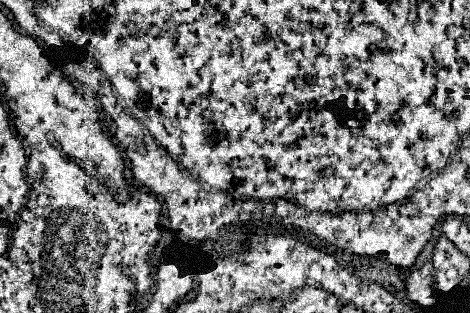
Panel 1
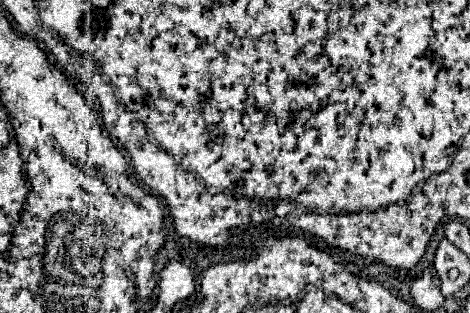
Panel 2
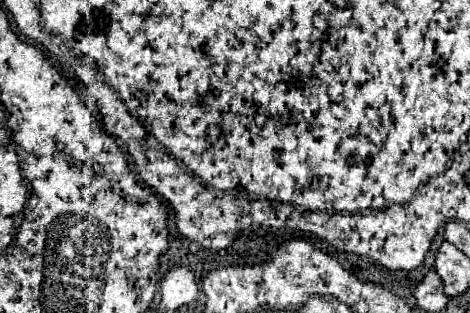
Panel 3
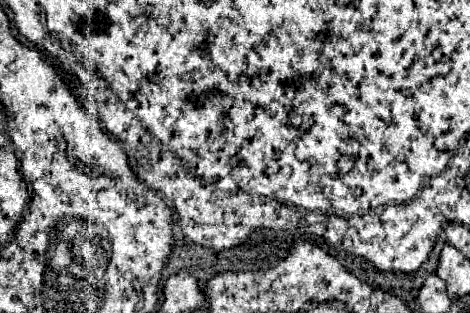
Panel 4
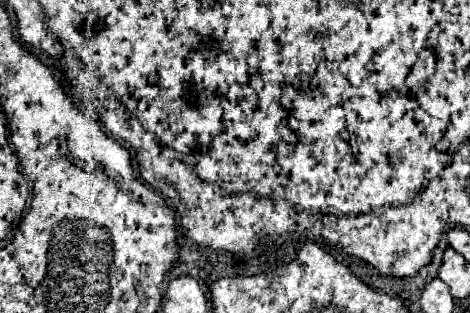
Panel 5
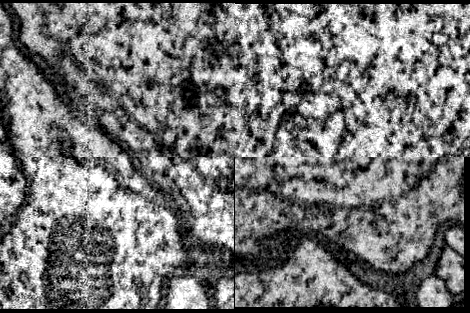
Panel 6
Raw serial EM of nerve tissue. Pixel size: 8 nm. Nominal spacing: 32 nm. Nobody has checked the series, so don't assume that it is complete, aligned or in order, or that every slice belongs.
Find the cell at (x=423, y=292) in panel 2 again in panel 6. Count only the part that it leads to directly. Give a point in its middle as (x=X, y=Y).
(x=434, y=298)

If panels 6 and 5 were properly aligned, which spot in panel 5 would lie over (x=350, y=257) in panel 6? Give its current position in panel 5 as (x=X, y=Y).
(x=356, y=263)

